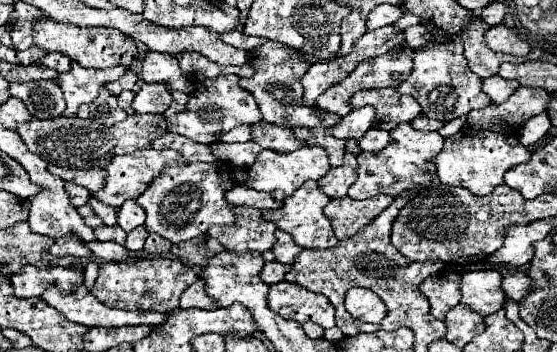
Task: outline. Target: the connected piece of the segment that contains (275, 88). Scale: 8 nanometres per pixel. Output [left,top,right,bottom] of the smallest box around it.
[238,40,320,128]

